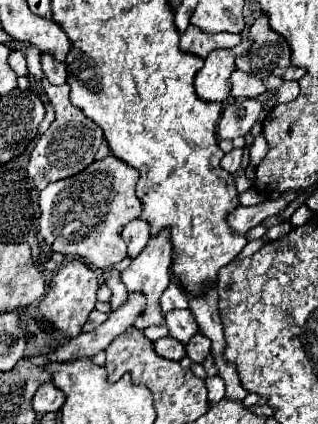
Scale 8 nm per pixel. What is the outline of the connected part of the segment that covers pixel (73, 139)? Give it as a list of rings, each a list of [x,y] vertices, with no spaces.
[[[46,77],[42,83],[44,83],[44,91],[46,91],[48,99],[52,101],[52,105],[56,109],[56,119],[50,125],[50,129],[38,139],[34,151],[30,153],[28,175],[34,179],[38,191],[42,191],[48,183],[72,177],[72,175],[80,173],[82,169],[86,169],[94,161],[96,151],[104,139],[102,129],[96,123],[92,123],[78,107],[72,105],[72,101],[68,97],[68,93],[70,93],[68,85],[52,85],[46,81]]]

